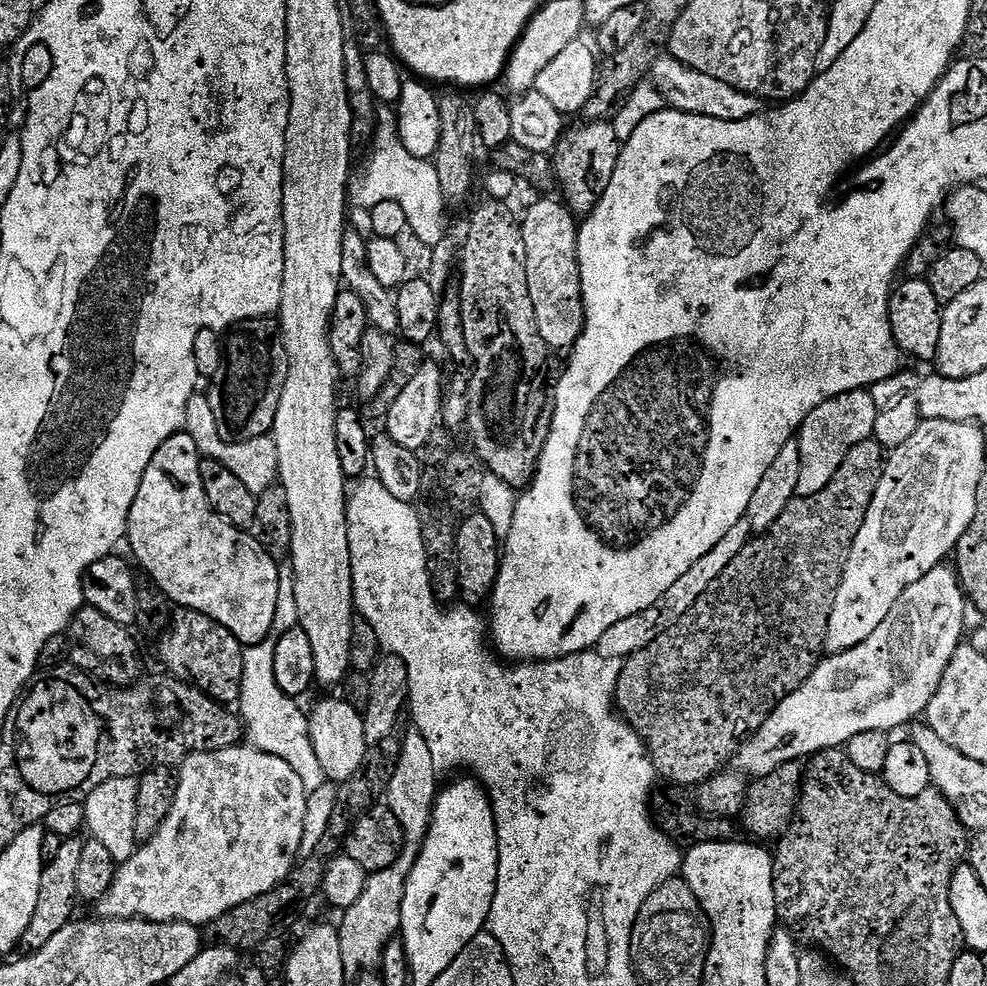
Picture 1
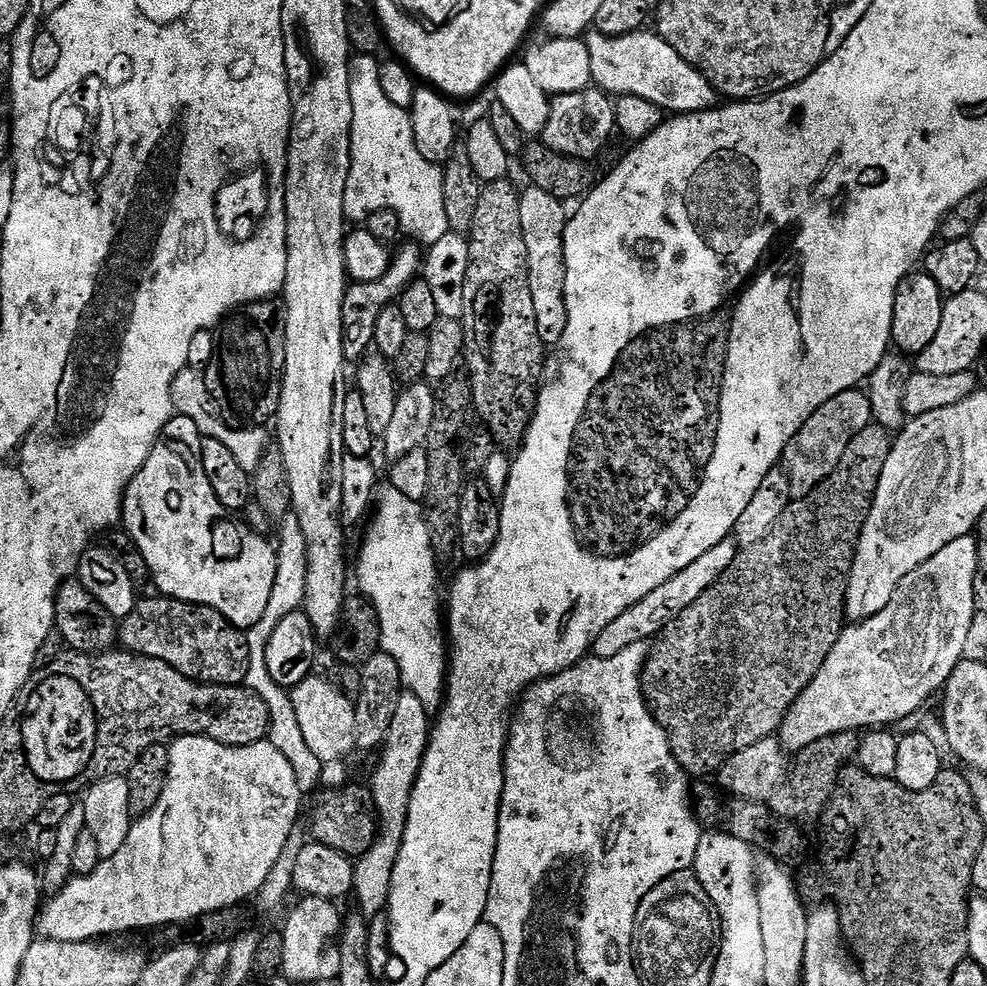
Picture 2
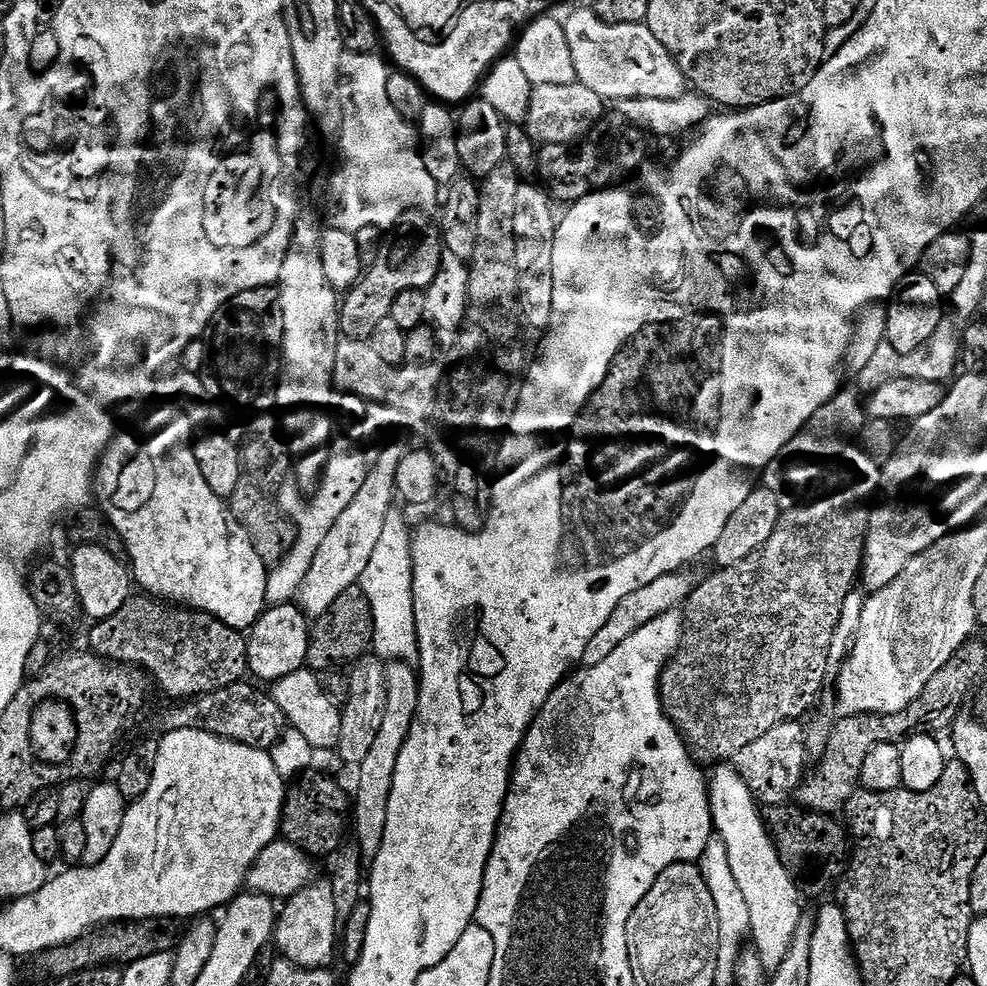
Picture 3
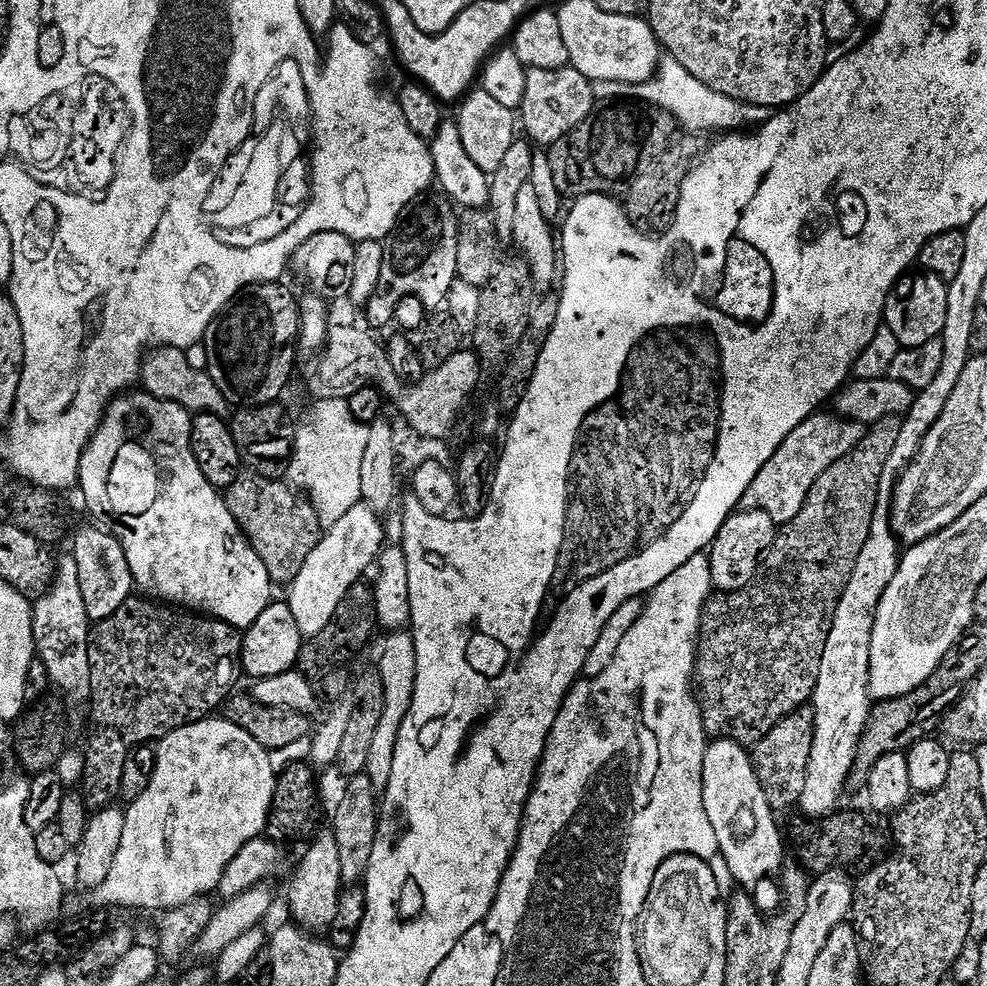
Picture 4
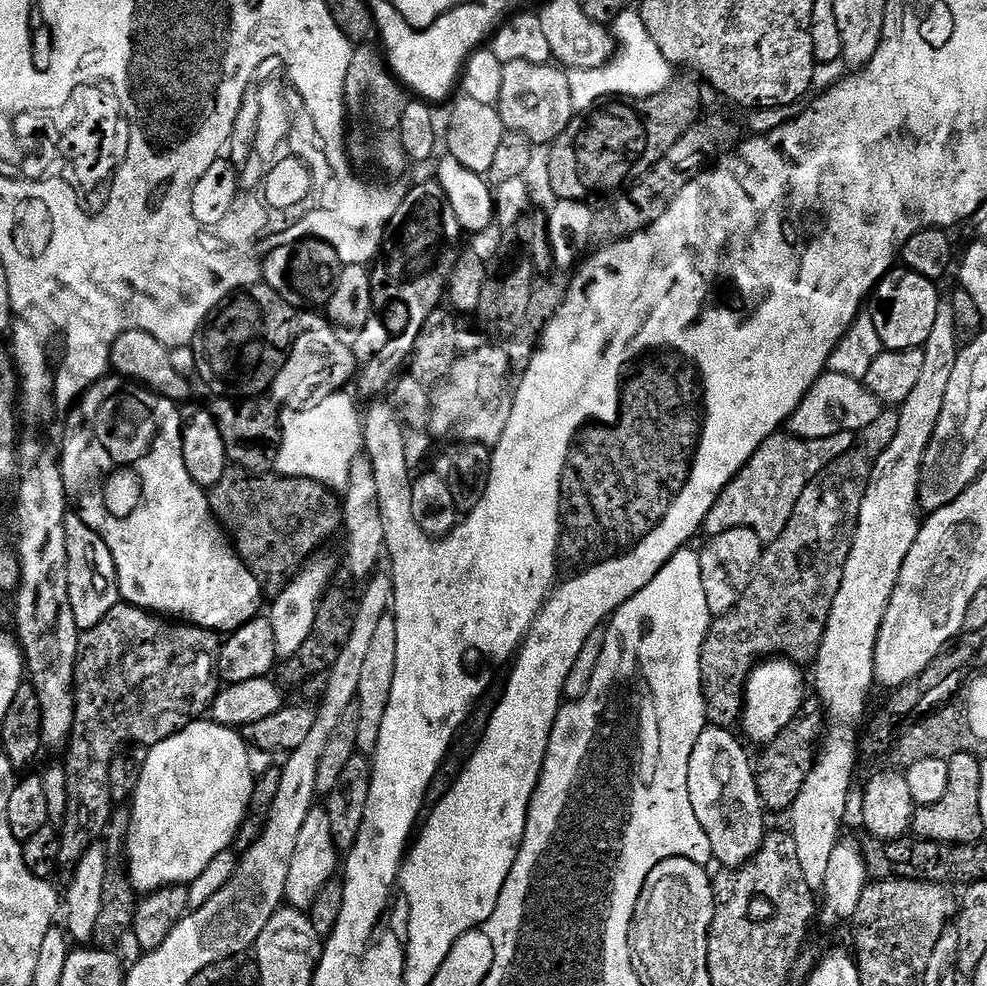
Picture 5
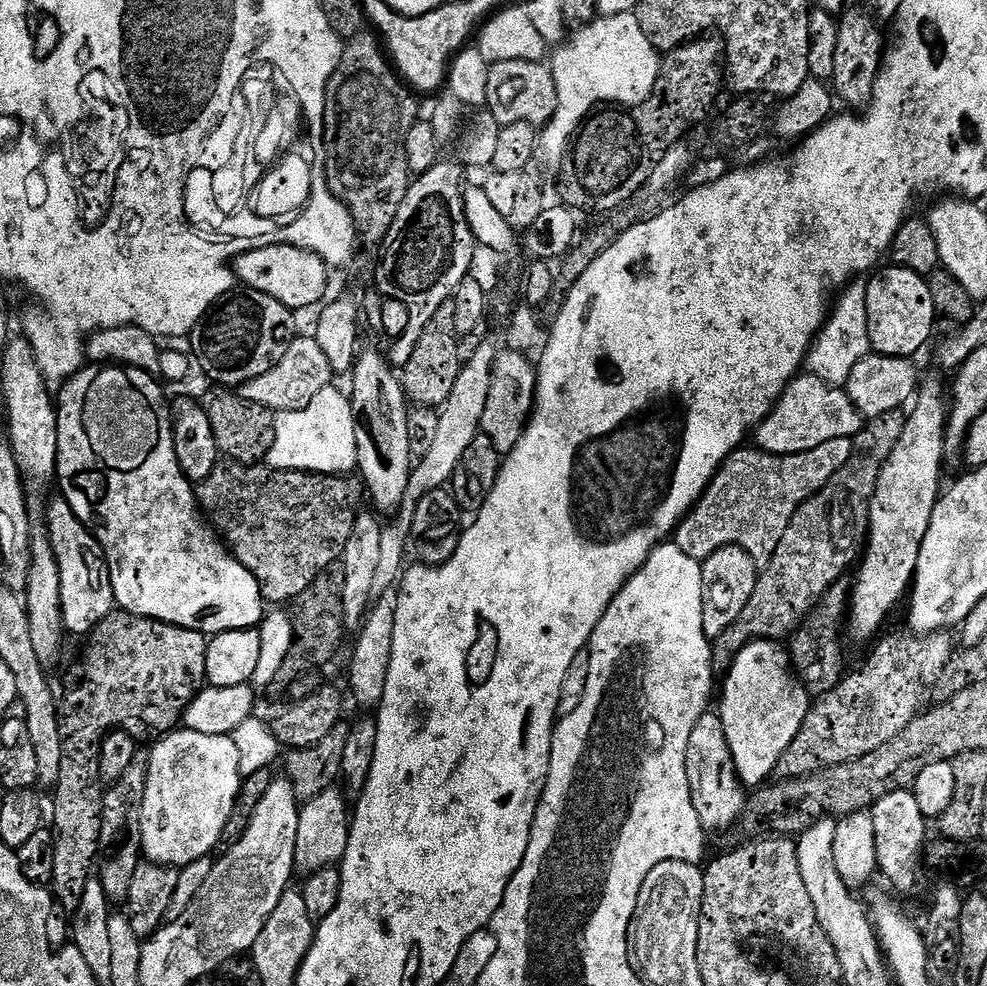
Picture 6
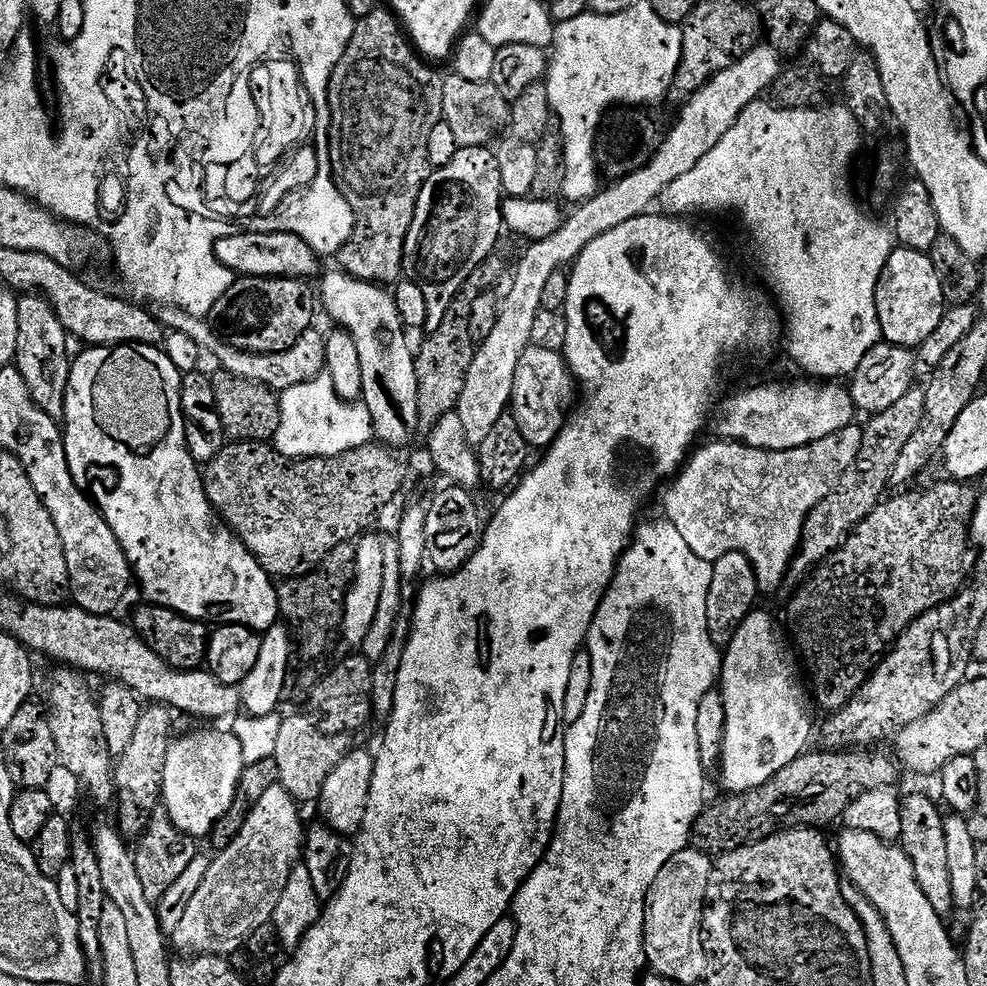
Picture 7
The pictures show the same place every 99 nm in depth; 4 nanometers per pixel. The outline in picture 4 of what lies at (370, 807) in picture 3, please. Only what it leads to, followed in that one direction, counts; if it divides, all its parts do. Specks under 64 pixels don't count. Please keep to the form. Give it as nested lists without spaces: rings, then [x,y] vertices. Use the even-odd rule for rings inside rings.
[[[396,630],[387,636],[389,637],[382,646],[378,665],[376,665],[376,671],[383,686],[383,712],[372,745],[368,750],[368,759],[366,759],[364,768],[364,773],[378,794],[383,793],[384,789],[389,786],[392,755],[394,746],[397,745],[398,730],[413,700],[414,682],[416,681],[416,651],[411,633],[406,630]]]

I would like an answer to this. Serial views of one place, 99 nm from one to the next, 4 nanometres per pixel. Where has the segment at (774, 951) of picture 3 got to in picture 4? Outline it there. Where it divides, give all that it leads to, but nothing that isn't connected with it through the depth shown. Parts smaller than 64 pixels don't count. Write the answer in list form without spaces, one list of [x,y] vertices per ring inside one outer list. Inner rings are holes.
[[[719,738],[709,743],[703,756],[703,804],[718,835],[719,855],[730,867],[732,879],[737,885],[751,888],[779,872],[784,860],[784,842],[776,824],[777,817],[766,800],[755,772],[753,757],[743,745]]]

